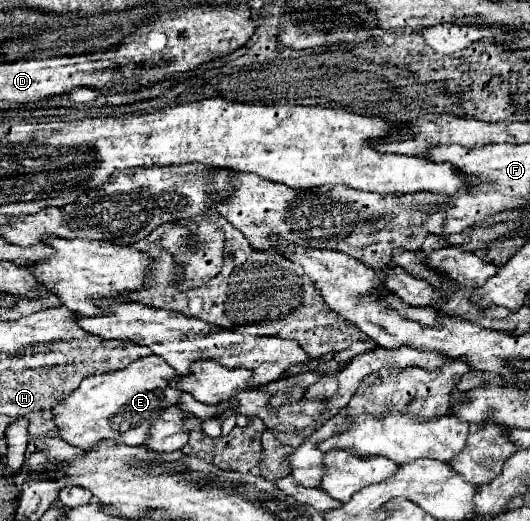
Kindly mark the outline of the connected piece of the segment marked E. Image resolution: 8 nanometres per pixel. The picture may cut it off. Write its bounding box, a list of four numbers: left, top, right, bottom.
[52,355,184,451]

